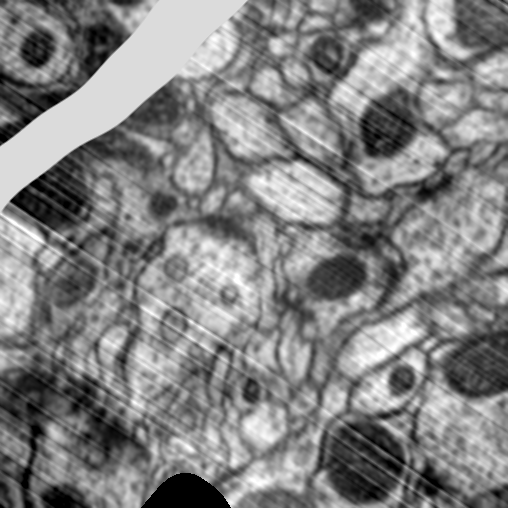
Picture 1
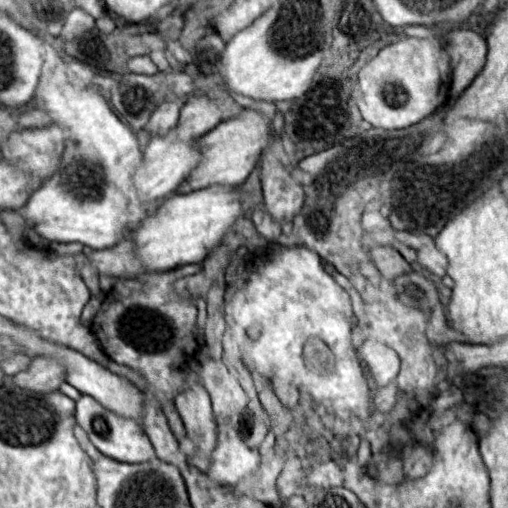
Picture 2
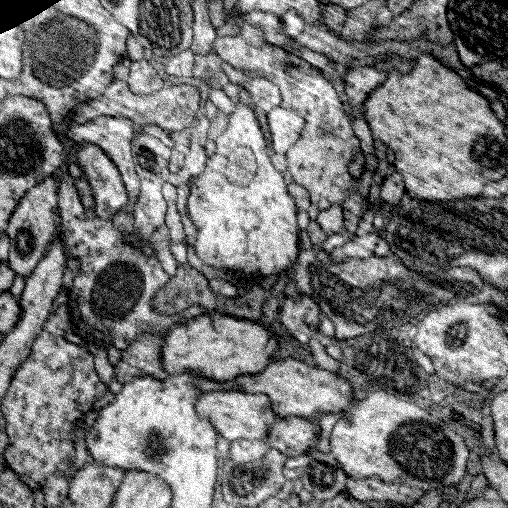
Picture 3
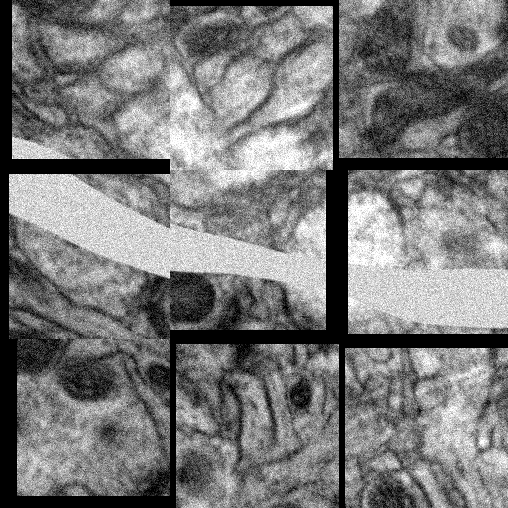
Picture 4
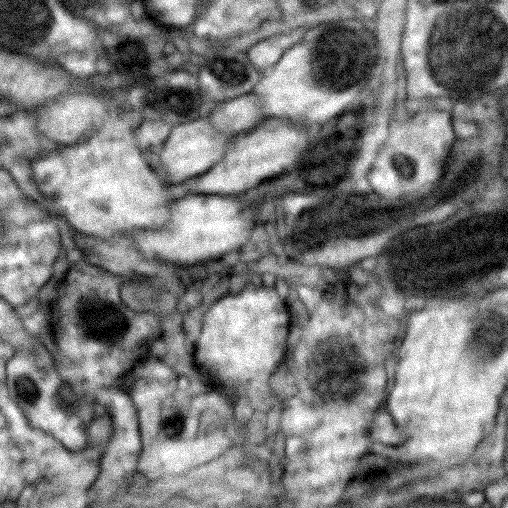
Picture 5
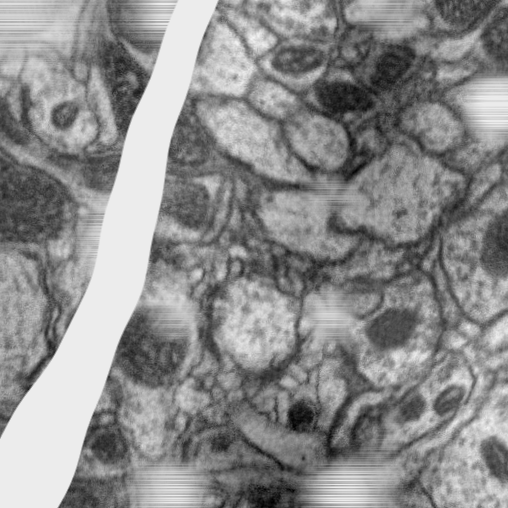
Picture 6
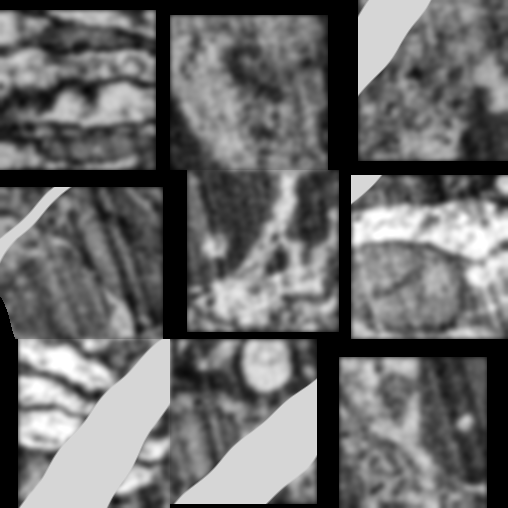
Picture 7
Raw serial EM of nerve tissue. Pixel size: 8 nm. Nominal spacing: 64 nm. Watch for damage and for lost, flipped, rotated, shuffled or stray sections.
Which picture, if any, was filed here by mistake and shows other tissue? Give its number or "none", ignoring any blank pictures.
7

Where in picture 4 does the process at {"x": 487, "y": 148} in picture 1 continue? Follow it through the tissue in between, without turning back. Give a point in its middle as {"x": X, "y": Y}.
{"x": 55, "y": 116}

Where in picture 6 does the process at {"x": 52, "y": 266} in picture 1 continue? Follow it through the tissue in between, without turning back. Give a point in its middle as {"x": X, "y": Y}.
{"x": 61, "y": 246}

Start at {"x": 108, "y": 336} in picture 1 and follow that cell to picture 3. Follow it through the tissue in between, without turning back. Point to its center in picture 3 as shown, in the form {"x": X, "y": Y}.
{"x": 283, "y": 123}

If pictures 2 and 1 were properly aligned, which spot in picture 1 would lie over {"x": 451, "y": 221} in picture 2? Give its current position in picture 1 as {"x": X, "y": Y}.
{"x": 27, "y": 218}

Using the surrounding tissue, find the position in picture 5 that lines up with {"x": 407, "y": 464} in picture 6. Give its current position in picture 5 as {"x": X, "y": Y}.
{"x": 52, "y": 459}

